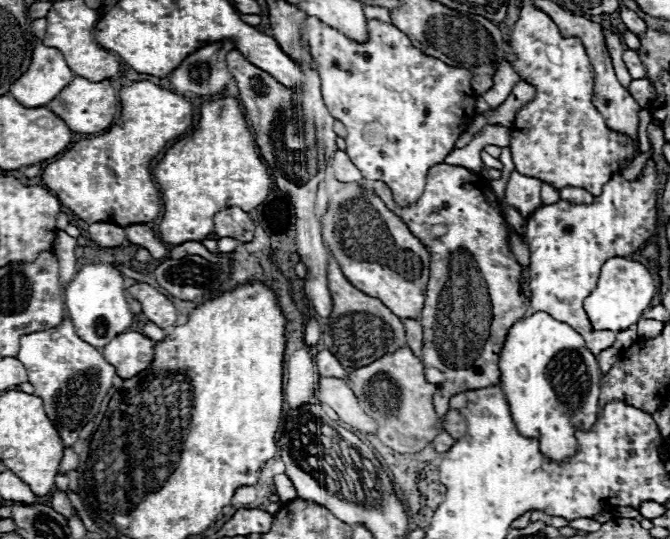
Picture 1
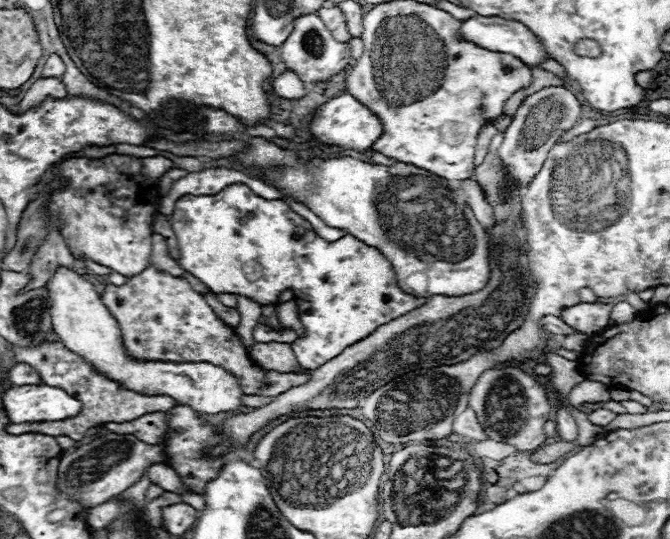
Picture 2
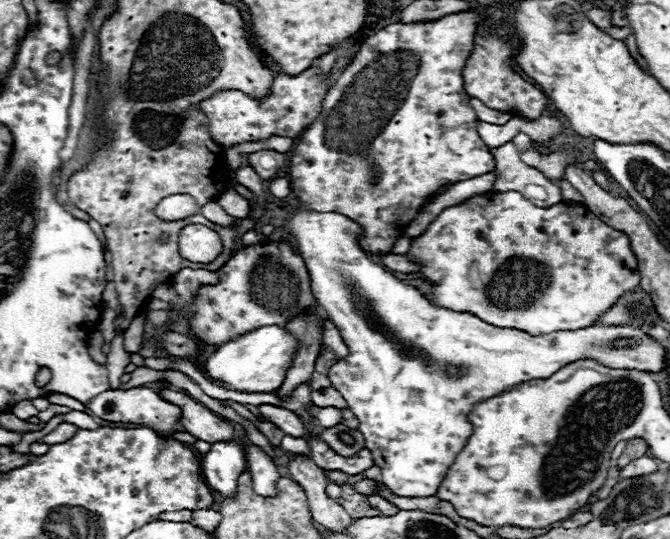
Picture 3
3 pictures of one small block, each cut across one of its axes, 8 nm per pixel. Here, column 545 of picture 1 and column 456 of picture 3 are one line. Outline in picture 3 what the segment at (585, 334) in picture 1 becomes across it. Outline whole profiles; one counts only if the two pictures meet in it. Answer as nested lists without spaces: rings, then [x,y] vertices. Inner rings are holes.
[[[486,192],[446,208],[428,230],[412,242],[408,256],[422,262],[420,272],[436,284],[432,294],[436,306],[470,312],[492,326],[516,328],[532,336],[586,328],[640,282],[636,256],[624,232],[610,228],[582,204],[560,202],[550,208],[538,208],[518,192]],[[494,278],[496,282],[504,282],[504,290],[512,290],[512,298],[516,294],[518,304],[512,304],[512,310],[496,308],[490,300],[488,286]]]

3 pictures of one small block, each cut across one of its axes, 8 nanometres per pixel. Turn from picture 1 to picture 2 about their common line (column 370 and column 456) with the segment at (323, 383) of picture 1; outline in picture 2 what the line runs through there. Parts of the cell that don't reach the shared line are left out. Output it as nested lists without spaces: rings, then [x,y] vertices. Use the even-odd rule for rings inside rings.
[[[466,408],[460,416],[456,416],[452,428],[454,428],[454,434],[460,434],[464,438],[470,438],[470,440],[476,440],[476,442],[488,440],[486,432],[480,426],[480,422],[478,422],[478,418],[476,418],[476,414],[474,414],[472,408]]]

